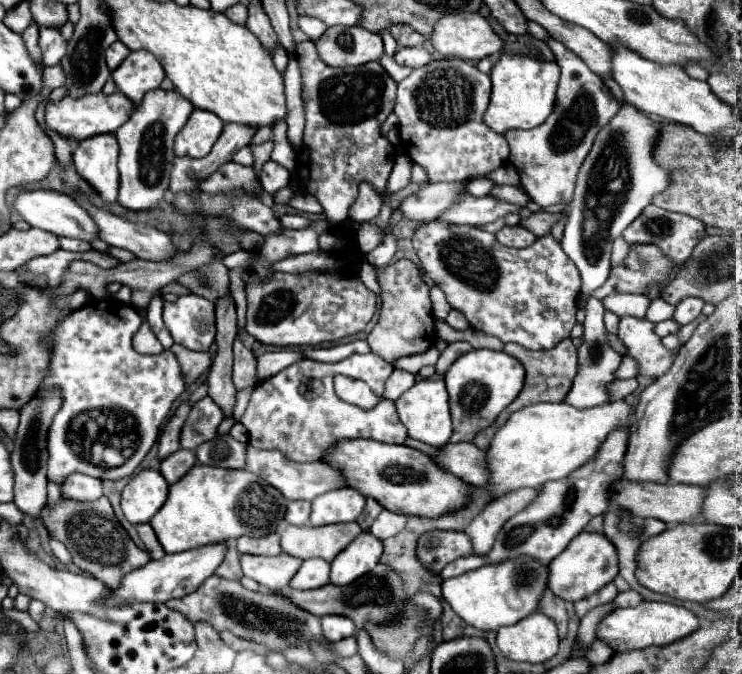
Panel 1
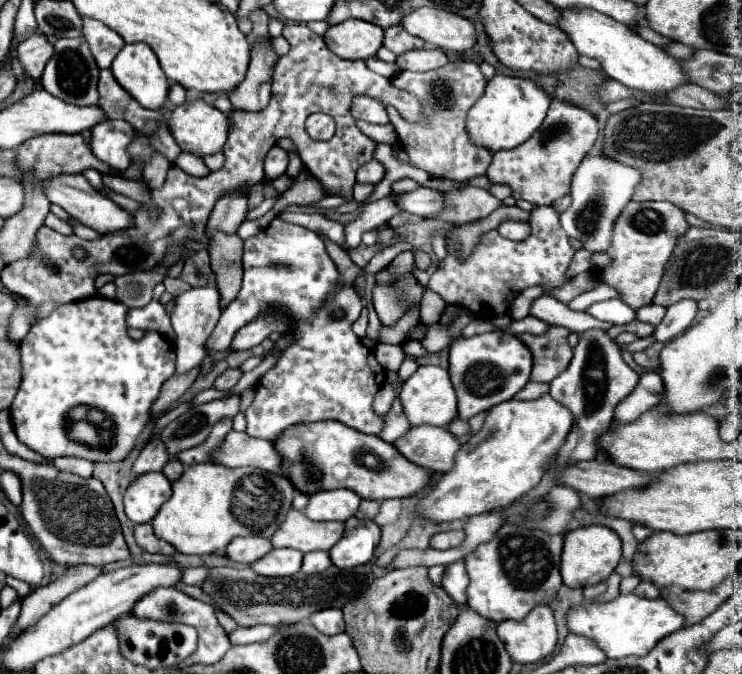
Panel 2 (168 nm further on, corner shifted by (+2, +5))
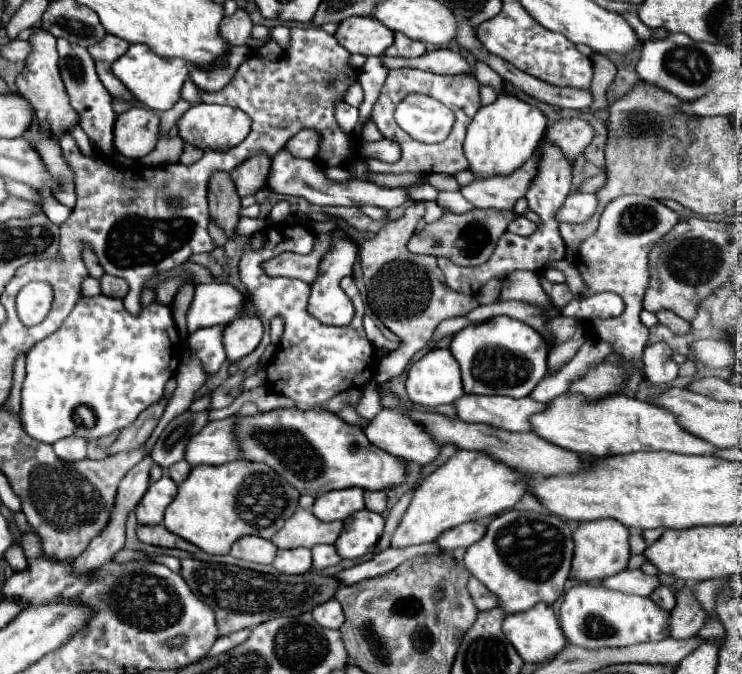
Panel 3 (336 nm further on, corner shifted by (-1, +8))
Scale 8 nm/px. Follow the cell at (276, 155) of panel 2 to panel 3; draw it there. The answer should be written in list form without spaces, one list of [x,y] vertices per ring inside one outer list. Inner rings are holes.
[[[303,129],[303,131],[299,131],[299,135],[289,139],[287,147],[297,157],[315,159],[315,155],[319,153],[319,133],[311,131],[311,129]]]

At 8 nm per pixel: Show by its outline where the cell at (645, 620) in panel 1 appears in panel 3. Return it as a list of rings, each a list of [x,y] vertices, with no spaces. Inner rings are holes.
[[[579,583],[571,587],[563,597],[563,633],[569,643],[599,649],[599,647],[627,647],[647,641],[659,641],[665,637],[669,613],[655,605],[649,597],[629,595],[607,589],[603,585]]]

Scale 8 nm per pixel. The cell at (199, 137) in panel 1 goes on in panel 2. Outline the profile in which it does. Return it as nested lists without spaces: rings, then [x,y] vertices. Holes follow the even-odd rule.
[[[196,98],[174,108],[168,128],[182,152],[208,156],[222,150],[228,136],[228,118],[218,108]]]

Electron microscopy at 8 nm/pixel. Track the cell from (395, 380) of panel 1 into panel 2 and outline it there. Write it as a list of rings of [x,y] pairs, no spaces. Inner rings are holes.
[[[386,382],[386,384],[378,390],[378,394],[376,394],[376,398],[374,398],[374,410],[376,410],[378,414],[386,414],[386,412],[392,408],[394,398],[396,398],[396,386],[390,384],[390,382]]]

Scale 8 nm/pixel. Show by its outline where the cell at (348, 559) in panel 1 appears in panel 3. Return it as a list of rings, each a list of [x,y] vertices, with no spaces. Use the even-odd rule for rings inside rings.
[[[359,511],[345,521],[345,527],[335,541],[337,553],[343,559],[359,559],[373,551],[385,527],[385,519],[373,511]]]

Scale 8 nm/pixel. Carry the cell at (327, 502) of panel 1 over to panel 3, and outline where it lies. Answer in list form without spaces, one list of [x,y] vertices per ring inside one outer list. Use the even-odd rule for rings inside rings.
[[[339,489],[321,495],[313,505],[313,515],[321,521],[329,521],[327,517],[351,517],[353,513],[361,511],[363,505],[363,489]]]

